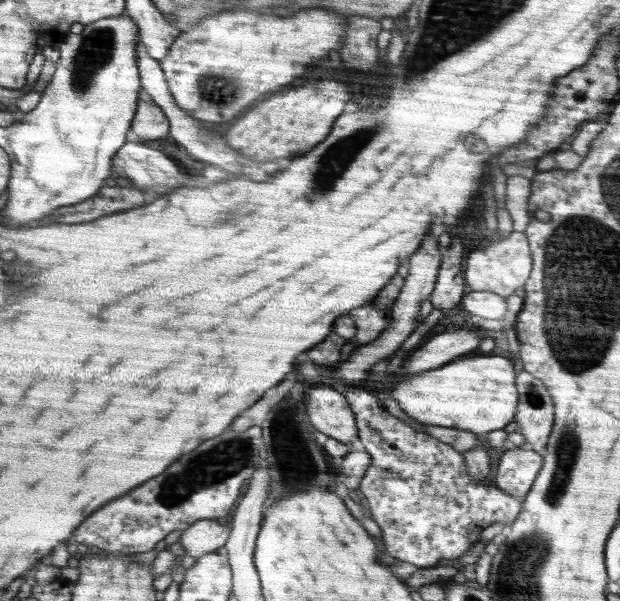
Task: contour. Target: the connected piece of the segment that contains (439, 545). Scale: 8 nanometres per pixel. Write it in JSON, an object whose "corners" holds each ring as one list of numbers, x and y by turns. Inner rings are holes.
{"corners":[[351,386,346,397,349,398,353,412,357,414,358,432,365,452,370,454,372,462,360,483,360,492,366,497,370,514,374,522,382,528,386,548,390,556,410,562,416,566,443,564,442,560,454,560,462,556,480,540,484,528,502,523,510,525,520,515,524,499,514,496,497,486,484,486,477,477,472,477,466,467,464,454,452,445,445,444,429,433,418,432,398,418,390,416,383,408,382,401,357,386]]}

